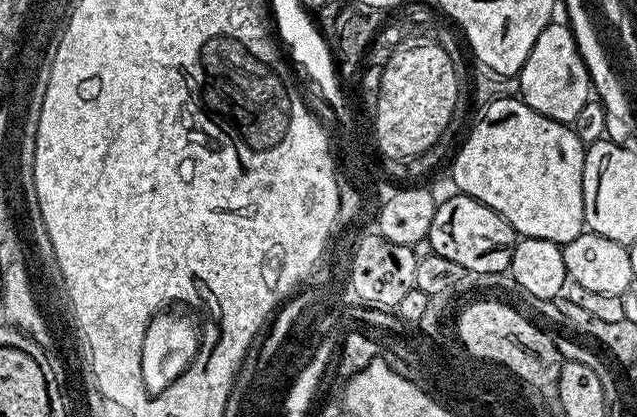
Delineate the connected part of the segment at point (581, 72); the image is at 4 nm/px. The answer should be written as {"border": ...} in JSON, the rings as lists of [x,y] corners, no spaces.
{"border":[[[549,22],[543,33],[539,33],[535,45],[531,45],[531,53],[527,53],[527,61],[521,66],[519,98],[535,109],[535,113],[557,123],[572,125],[579,109],[583,109],[591,97],[591,80],[572,27],[568,22],[557,22]]]}

